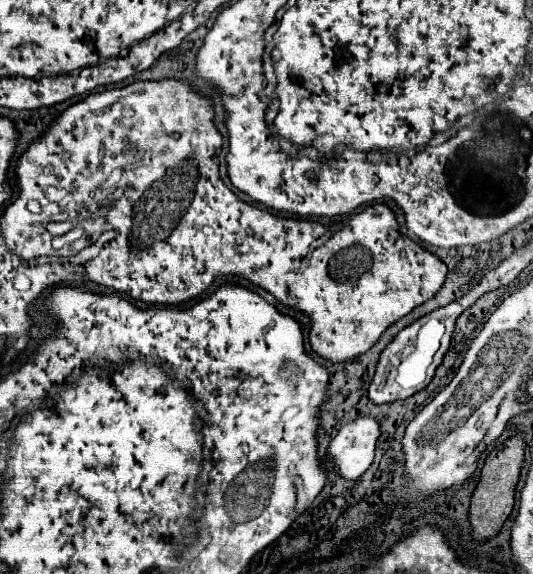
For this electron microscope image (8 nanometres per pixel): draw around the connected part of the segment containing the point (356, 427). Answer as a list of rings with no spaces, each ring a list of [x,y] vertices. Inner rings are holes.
[[[372,416],[356,418],[352,424],[342,426],[328,448],[338,464],[338,472],[348,480],[358,480],[374,460],[378,438],[380,424]]]

